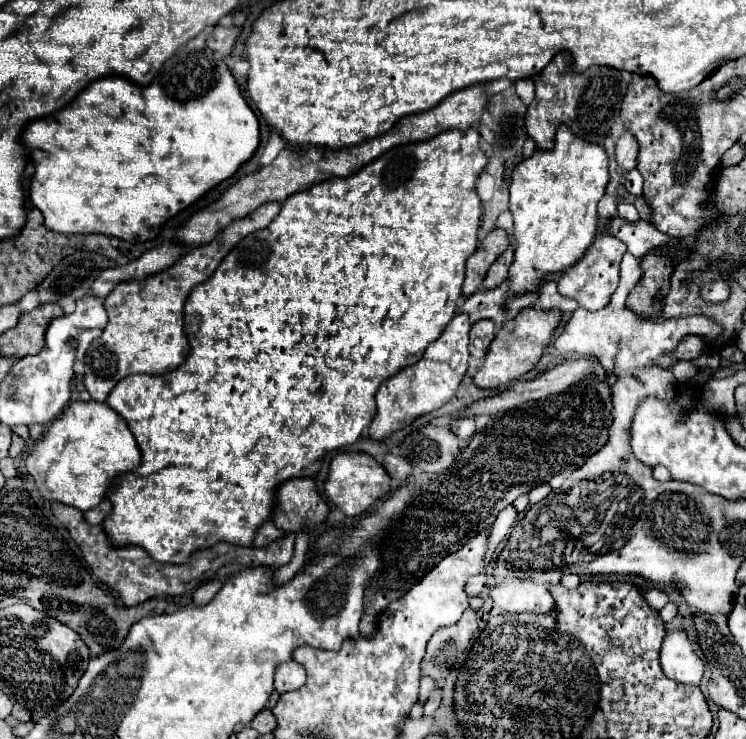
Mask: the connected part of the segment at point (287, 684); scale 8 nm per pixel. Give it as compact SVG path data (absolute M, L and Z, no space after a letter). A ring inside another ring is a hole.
M283 662L275 670L275 690L285 694L289 690L301 688L305 684L305 670L297 662Z

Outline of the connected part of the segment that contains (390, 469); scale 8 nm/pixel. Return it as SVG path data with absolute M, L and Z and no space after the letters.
M395 454L385 456L385 470L393 482L405 482L411 476L411 464Z

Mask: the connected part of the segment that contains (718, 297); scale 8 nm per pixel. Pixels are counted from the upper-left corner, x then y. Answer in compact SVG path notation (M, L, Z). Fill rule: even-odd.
M713 280L711 284L703 284L701 286L701 294L707 294L705 300L707 302L723 302L729 296L729 284L725 280Z

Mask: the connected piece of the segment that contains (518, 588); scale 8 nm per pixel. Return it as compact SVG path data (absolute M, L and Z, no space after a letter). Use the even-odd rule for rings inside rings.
M503 582L491 584L491 600L507 612L549 612L553 610L553 596L545 586L533 582Z

